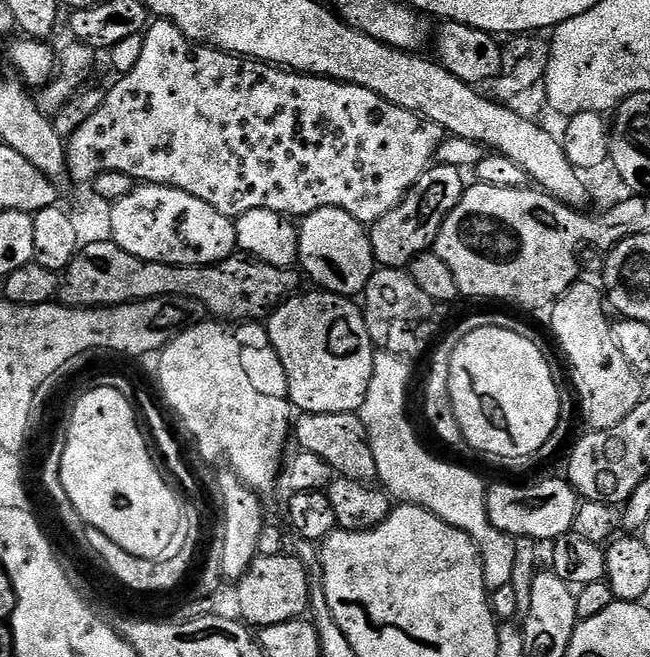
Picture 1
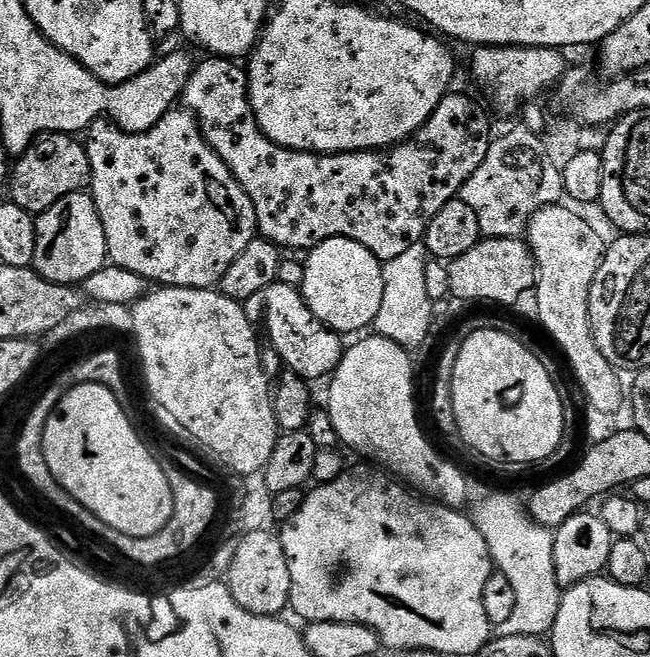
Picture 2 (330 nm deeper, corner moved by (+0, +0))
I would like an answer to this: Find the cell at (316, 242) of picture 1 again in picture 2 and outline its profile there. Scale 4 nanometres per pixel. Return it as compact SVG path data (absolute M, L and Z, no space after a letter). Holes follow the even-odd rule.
M335 236L307 253L308 260L303 261L304 283L302 291L308 301L314 318L318 318L333 332L347 334L371 329L378 318L378 309L382 306L382 290L384 289L384 264L366 246L354 242L350 238Z

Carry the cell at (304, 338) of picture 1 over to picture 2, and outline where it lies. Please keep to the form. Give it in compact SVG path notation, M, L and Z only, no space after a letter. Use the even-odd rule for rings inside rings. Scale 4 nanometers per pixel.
M277 282L254 294L254 298L243 301L242 305L253 326L259 325L259 320L264 316L268 336L276 347L275 355L280 358L287 371L297 372L301 378L309 382L320 379L323 381L335 372L340 359L344 357L345 341L340 341L343 340L341 333L333 332L321 320L314 318L300 288Z

